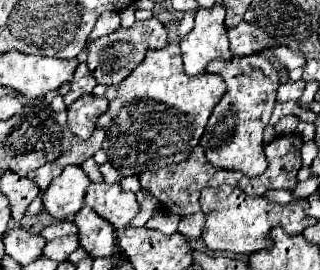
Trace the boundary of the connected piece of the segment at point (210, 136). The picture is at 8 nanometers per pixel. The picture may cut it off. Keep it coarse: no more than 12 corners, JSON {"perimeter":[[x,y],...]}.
{"perimeter":[[257,53],[215,59],[225,79],[199,145],[257,177],[277,71]]}

